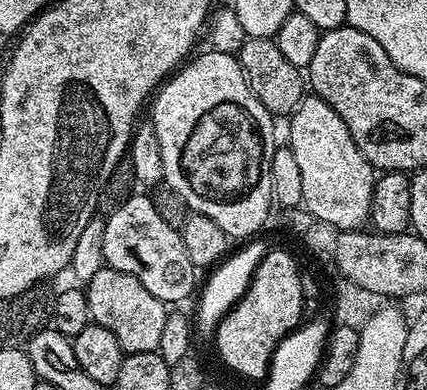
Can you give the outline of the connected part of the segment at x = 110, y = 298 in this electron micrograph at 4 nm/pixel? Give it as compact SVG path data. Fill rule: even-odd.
M104 265L86 282L85 292L90 322L109 329L109 333L117 337L117 345L121 345L124 353L132 355L159 350L161 332L165 330L169 307L157 297L153 297L153 293L149 293L149 289L145 289L145 285L137 281L137 277Z

